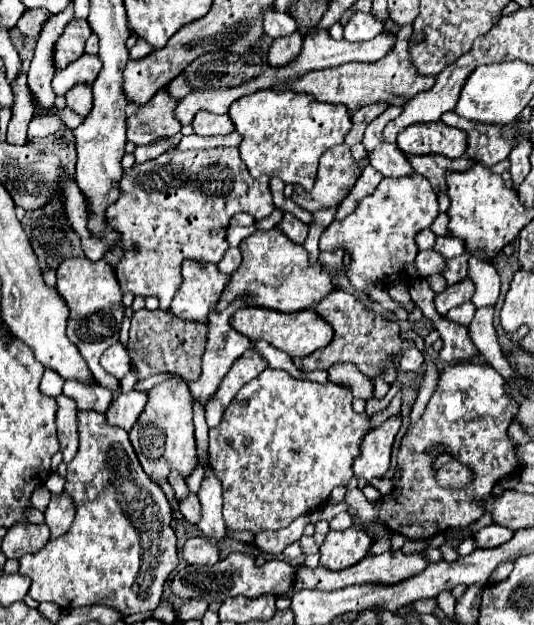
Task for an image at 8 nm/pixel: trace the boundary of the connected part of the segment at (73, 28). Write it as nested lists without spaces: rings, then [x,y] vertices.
[[[72,18],[64,28],[62,36],[54,42],[54,68],[62,70],[70,62],[78,60],[84,54],[84,44],[92,34],[86,20]]]

